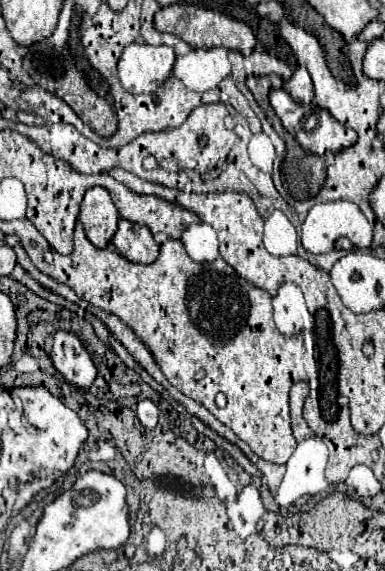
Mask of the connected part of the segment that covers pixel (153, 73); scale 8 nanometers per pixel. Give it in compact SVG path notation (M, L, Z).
M132 43L124 49L118 61L118 77L130 93L152 93L172 73L174 49L166 45L138 45Z

